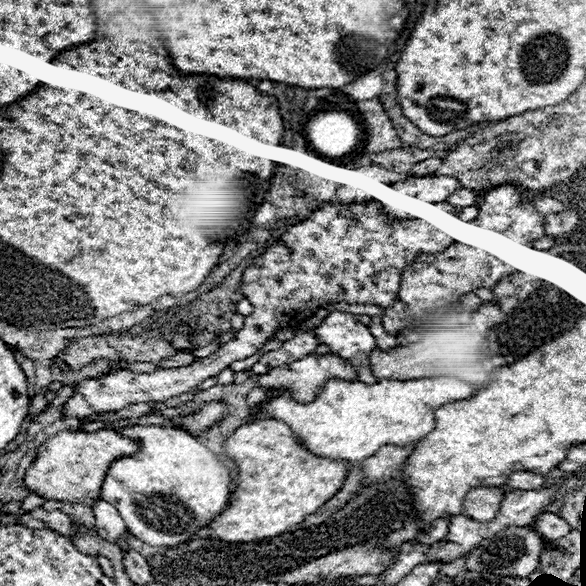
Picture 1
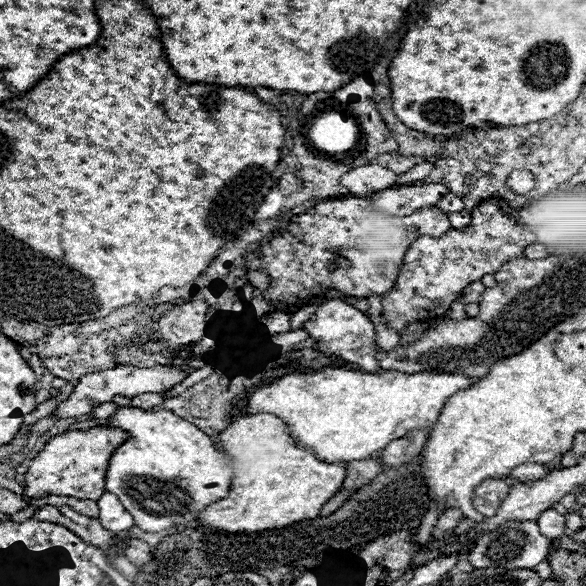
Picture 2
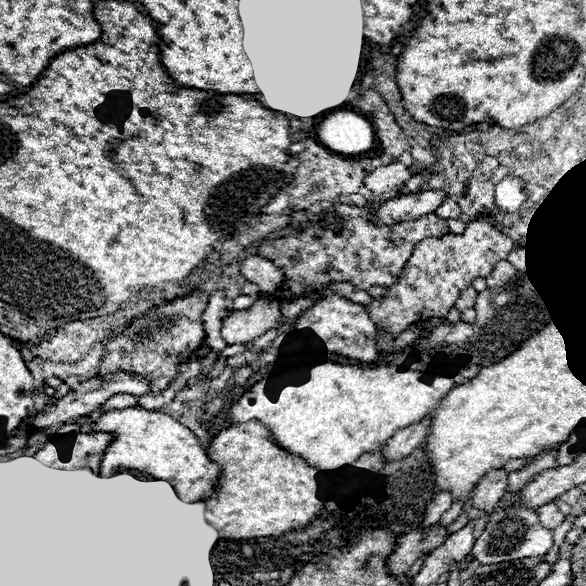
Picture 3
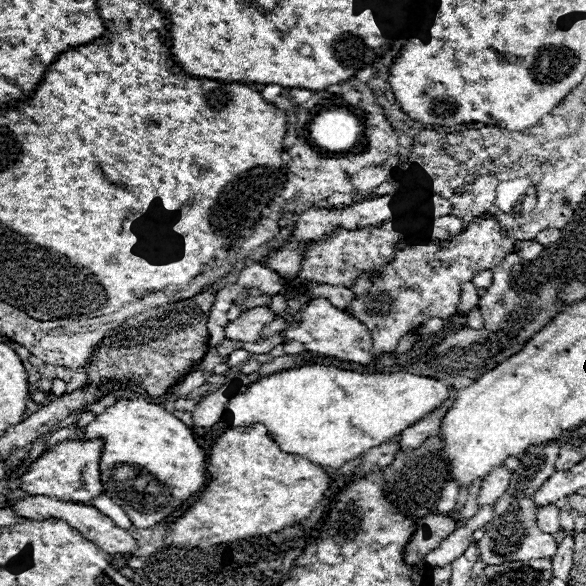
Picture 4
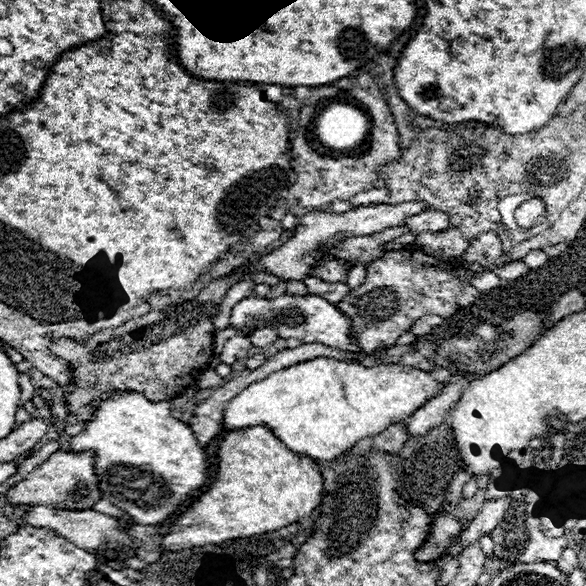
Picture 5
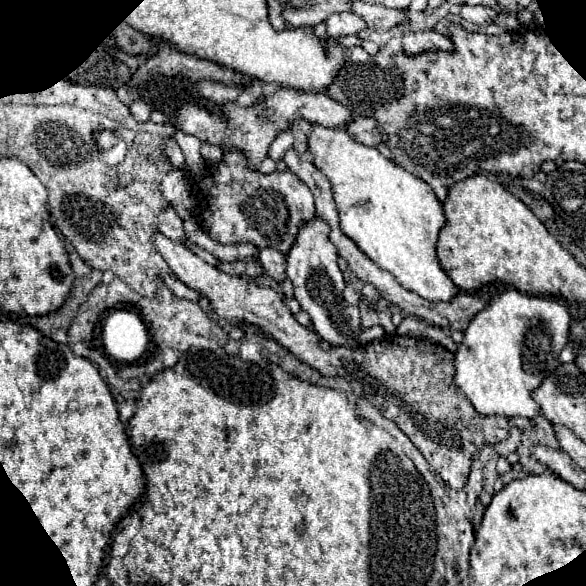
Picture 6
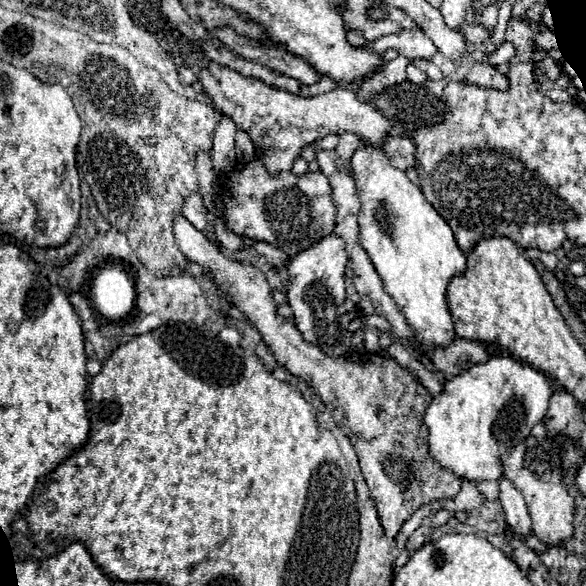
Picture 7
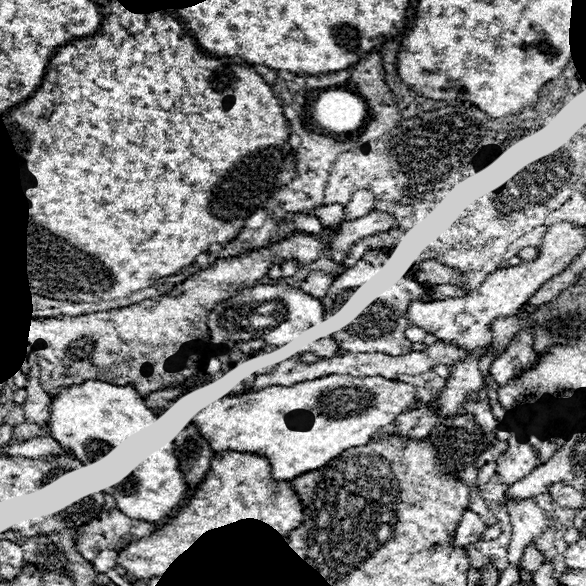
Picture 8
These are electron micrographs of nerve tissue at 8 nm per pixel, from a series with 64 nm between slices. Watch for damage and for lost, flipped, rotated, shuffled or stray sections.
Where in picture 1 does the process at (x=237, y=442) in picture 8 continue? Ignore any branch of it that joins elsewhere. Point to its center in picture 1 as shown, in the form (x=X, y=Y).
(x=348, y=420)

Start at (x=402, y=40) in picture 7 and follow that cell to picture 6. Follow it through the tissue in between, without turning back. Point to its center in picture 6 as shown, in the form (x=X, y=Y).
(x=339, y=23)

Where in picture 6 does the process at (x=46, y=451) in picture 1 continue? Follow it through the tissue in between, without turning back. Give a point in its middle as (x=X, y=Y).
(x=565, y=395)

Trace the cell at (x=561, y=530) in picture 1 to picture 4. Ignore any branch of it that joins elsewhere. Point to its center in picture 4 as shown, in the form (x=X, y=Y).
(x=549, y=519)

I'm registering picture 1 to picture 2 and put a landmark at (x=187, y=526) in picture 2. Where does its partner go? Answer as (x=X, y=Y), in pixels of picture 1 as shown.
(x=179, y=540)

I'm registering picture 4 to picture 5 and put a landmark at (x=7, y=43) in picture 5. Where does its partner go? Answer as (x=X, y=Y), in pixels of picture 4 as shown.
(x=5, y=43)

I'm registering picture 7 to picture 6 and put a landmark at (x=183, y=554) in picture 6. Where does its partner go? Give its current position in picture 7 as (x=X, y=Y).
(x=112, y=515)

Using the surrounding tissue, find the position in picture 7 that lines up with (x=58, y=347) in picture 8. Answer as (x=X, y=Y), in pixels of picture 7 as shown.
(x=405, y=494)

